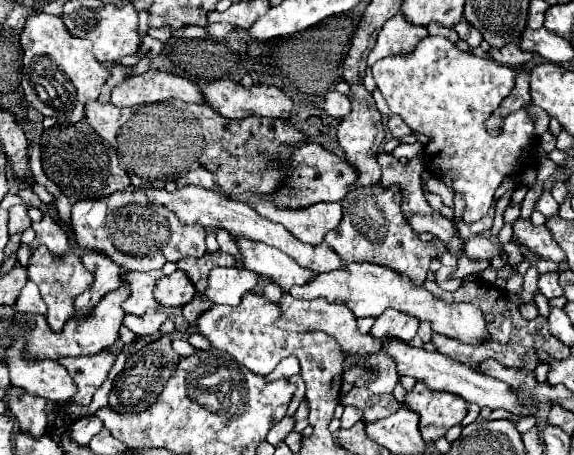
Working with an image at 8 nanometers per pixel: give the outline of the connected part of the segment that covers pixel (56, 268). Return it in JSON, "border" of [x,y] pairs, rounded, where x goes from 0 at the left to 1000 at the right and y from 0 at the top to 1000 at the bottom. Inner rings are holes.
{"border":[[[68,538],[57,552],[57,560],[51,569],[47,596],[51,596],[51,613],[64,622],[68,640],[71,640],[71,653],[82,666],[82,679],[85,679],[82,684],[85,719],[103,732],[110,723],[113,705],[127,692],[127,657],[159,626],[162,604],[148,596],[141,569],[127,552],[124,556],[113,556],[113,565],[92,565],[85,556],[85,547],[78,547],[78,538]]]}

